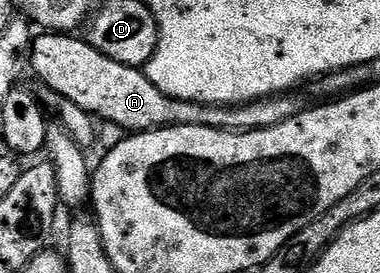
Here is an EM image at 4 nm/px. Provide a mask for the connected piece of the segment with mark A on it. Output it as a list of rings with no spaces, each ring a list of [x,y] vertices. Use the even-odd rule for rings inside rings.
[[[39,33],[35,36],[35,44],[31,47],[31,71],[40,79],[42,86],[56,91],[74,105],[79,105],[96,120],[108,119],[119,127],[124,127],[127,133],[142,133],[145,131],[157,131],[161,127],[212,127],[218,131],[256,131],[257,129],[269,129],[273,125],[281,125],[298,115],[301,104],[294,99],[294,94],[281,93],[277,96],[260,99],[246,105],[208,105],[206,103],[194,103],[193,101],[181,101],[171,99],[140,68],[121,65],[121,61],[113,61],[105,57],[86,38],[76,37],[71,33]]]

